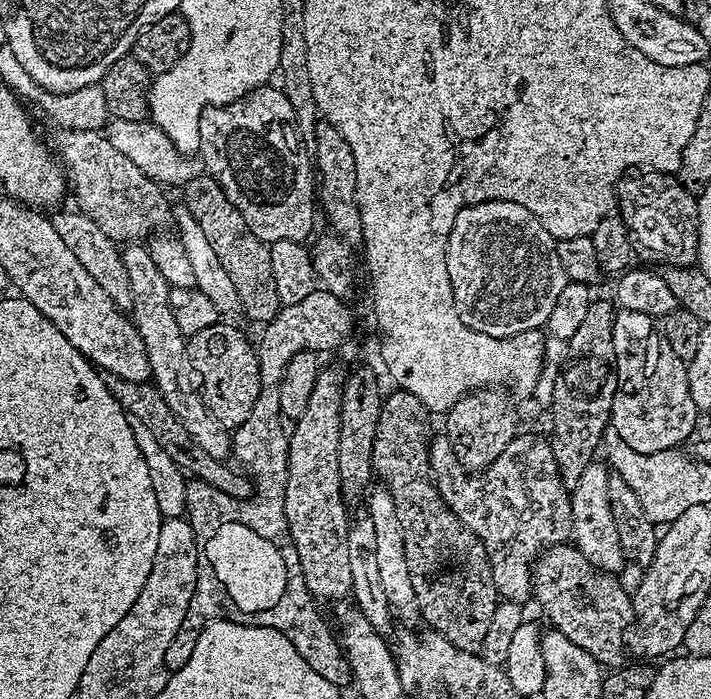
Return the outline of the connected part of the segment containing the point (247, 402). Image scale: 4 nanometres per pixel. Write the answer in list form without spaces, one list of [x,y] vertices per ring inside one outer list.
[[[217,322],[187,337],[188,365],[198,385],[206,410],[223,428],[235,430],[246,422],[260,392],[259,358],[253,341],[248,341],[232,324]]]

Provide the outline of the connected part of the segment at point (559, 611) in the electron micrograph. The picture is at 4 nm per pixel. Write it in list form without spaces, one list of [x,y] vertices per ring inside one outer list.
[[[571,543],[553,544],[539,553],[540,566],[533,565],[532,591],[546,615],[552,619],[551,627],[562,633],[574,646],[582,646],[597,664],[615,670],[625,663],[624,635],[629,635],[634,624],[632,597],[616,581],[615,575],[602,572],[589,563]]]

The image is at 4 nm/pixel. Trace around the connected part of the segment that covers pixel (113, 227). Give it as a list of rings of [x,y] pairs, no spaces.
[[[60,130],[55,134],[57,135],[55,151],[66,173],[71,195],[72,192],[76,195],[75,207],[89,216],[111,240],[136,242],[141,238],[151,237],[154,230],[163,229],[160,227],[168,220],[168,200],[160,193],[163,192],[161,185],[145,177],[142,170],[134,166],[134,162],[130,162],[129,158],[119,153],[117,147],[111,145],[107,135],[99,131],[69,132],[67,130]]]

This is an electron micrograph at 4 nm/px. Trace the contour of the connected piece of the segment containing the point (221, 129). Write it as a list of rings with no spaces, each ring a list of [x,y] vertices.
[[[265,86],[247,92],[229,104],[209,106],[200,116],[200,147],[203,171],[220,183],[228,201],[242,214],[255,236],[271,246],[283,240],[307,241],[312,232],[312,218],[318,214],[314,203],[314,164],[300,149],[302,137],[297,131],[295,112],[287,95],[279,87]]]

